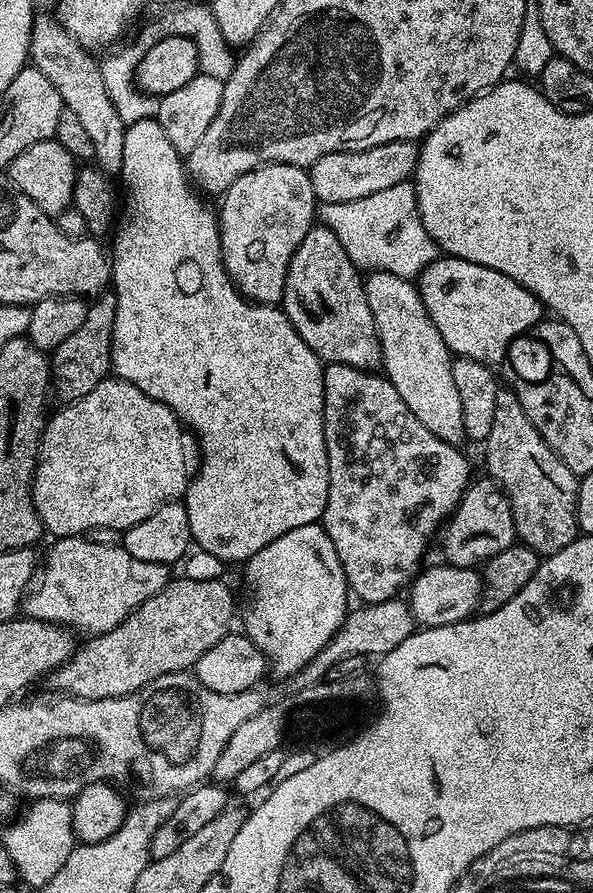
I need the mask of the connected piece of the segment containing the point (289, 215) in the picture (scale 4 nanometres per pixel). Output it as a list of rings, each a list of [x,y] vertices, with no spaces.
[[[263,164],[242,174],[222,194],[218,207],[220,245],[228,276],[254,304],[279,305],[294,250],[314,227],[318,201],[308,172],[293,164]]]

